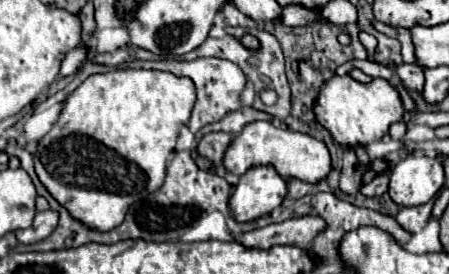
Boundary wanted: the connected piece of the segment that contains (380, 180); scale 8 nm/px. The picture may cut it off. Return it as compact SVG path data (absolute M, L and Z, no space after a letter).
M378 174L370 184L362 186L360 192L362 192L364 196L368 196L368 198L374 198L374 196L382 196L382 194L386 194L386 192L388 192L388 176L386 176L386 174Z

